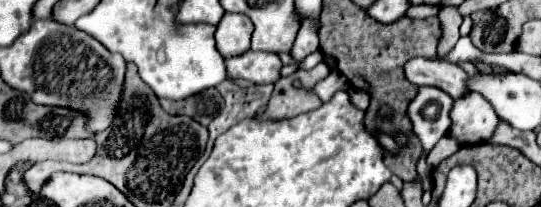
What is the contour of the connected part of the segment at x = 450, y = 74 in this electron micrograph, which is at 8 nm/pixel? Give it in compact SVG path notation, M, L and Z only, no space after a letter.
M413 58L405 64L405 76L417 86L435 86L447 92L453 100L459 100L469 94L467 88L467 74L451 62L443 60L425 60L425 58Z

